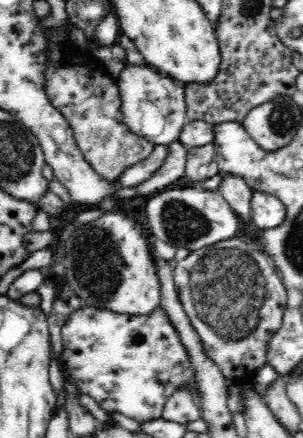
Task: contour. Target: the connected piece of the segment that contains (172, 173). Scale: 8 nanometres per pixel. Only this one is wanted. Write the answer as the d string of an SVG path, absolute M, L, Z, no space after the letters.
M179 141L172 142L167 146L168 151L164 164L146 182L142 182L138 186L132 186L137 189L138 195L149 197L168 186L168 184L172 184L172 182L176 182L179 178L185 176L187 148Z

